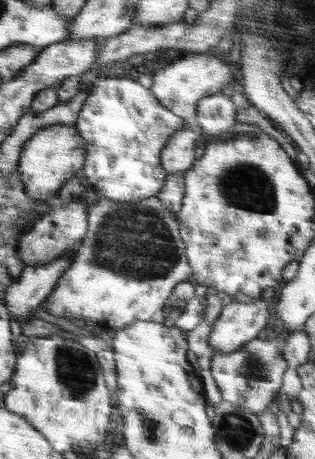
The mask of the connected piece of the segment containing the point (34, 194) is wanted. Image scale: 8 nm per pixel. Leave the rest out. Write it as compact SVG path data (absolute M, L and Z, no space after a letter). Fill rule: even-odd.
M55 124L39 128L37 133L25 142L17 166L26 193L35 200L51 199L56 202L58 191L65 182L82 173L80 162L85 157L83 138L79 136L75 125Z

